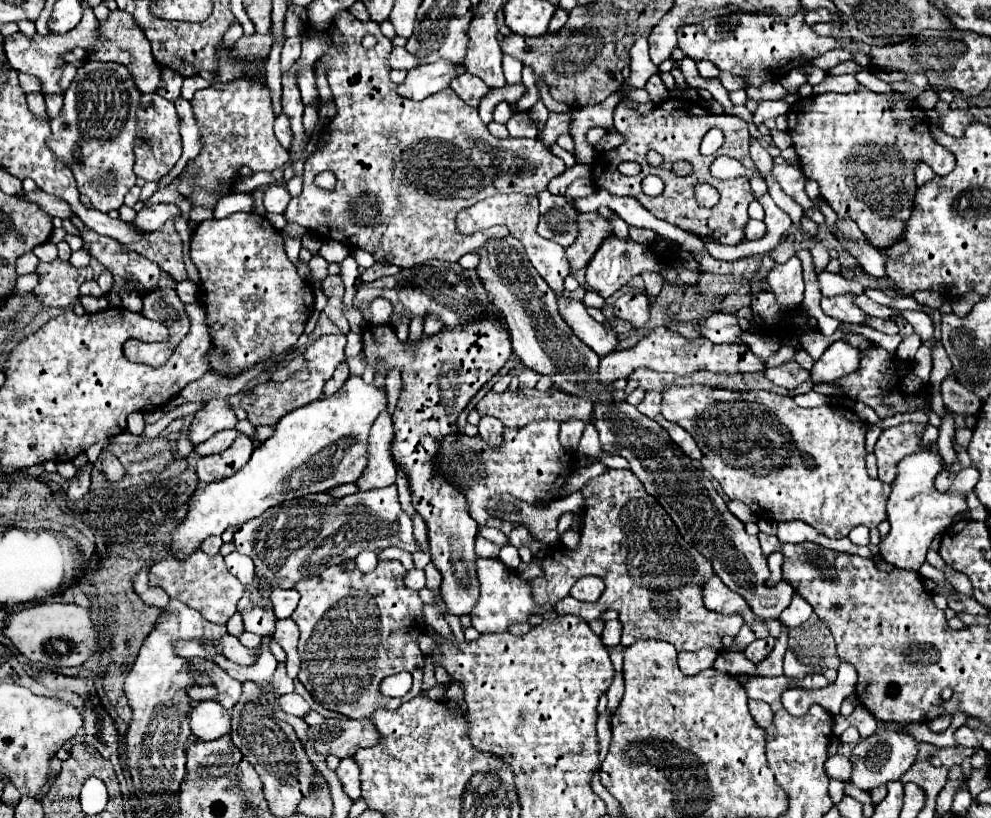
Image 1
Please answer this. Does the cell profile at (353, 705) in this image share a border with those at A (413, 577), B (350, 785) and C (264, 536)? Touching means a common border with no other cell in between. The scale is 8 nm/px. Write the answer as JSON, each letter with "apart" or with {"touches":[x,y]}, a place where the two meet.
{"A":{"touches":[407,585]},"B":"apart","C":{"touches":[316,575]}}

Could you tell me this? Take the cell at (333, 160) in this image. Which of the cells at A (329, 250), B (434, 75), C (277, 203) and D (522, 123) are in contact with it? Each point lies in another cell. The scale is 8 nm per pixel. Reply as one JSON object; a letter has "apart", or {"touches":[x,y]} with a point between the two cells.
{"A":{"touches":[339,241]},"B":{"touches":[421,99]},"C":{"touches":[287,205]},"D":{"touches":[523,137]}}

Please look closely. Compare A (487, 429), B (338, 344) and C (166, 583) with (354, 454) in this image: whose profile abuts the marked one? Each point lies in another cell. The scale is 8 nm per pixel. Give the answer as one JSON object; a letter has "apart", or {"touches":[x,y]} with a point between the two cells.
{"A":"apart","B":{"touches":[298,407]},"C":{"touches":[184,556]}}

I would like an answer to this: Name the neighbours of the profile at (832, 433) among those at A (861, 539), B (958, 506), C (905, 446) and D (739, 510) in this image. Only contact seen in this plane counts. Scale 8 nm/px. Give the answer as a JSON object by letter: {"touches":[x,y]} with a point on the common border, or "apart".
{"A":{"touches":[856,526]},"B":{"touches":[886,501]},"C":{"touches":[882,480]},"D":{"touches":[746,505]}}

